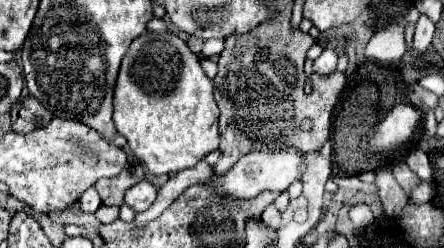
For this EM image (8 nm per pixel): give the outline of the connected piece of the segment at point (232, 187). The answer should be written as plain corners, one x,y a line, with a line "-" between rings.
295,148
275,152
249,152
243,158
239,158
239,162
227,174
223,176
213,174
209,184
213,184
221,194
229,194
231,198
253,198
263,190
285,192
289,184
301,176
303,162
307,162
307,158
301,156

